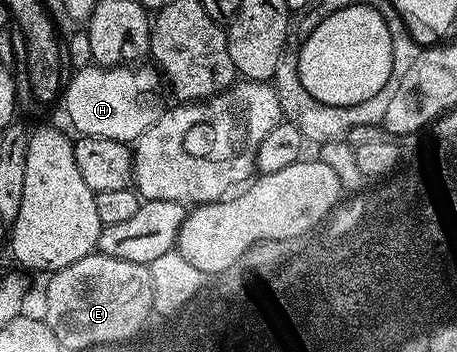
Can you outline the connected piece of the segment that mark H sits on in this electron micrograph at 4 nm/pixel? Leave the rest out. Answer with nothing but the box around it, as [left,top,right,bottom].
[65,66,164,142]

